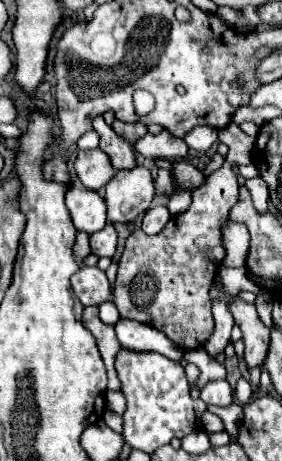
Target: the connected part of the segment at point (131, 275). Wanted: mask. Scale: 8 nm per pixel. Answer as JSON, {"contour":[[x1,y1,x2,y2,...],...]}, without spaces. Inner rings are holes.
{"contour":[[228,123,226,129,218,131,218,139,229,147,226,161,206,177,204,185,192,191,194,201,188,211,170,217,168,225,158,235,146,235,140,229,130,233,118,263,112,297,122,319,140,321,162,331,184,351,206,345,214,331,212,299,208,289,218,273,220,261,224,259,220,227,228,221,228,211,238,201,238,181,232,165,252,164,251,155,256,148,256,139,242,133,236,123]]}

